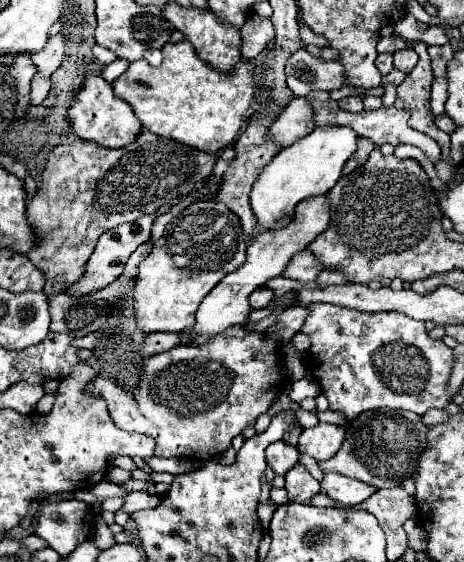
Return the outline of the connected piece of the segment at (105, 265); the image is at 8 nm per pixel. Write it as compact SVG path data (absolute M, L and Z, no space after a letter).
M143 215L139 217L137 221L133 223L127 223L127 225L119 225L107 233L101 235L97 247L95 247L95 253L91 255L91 259L87 261L85 265L85 273L83 273L83 279L75 281L65 293L71 295L71 297L79 297L79 295L91 295L103 287L107 287L109 283L113 283L121 273L123 273L123 267L129 259L129 255L143 243L149 239L151 235L151 227L155 223L155 215Z

